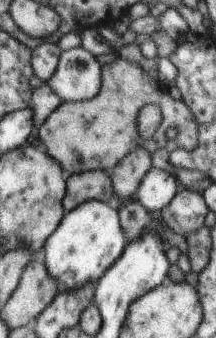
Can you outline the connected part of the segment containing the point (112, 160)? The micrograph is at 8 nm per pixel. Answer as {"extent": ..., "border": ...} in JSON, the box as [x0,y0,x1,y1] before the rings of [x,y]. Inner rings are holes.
{"extent":[39,59,199,174],"border":[[[117,59],[111,65],[103,67],[103,85],[95,98],[86,101],[61,103],[39,126],[39,140],[43,140],[47,152],[64,165],[70,174],[91,170],[110,172],[120,160],[123,160],[137,148],[145,148],[154,153],[165,147],[165,128],[173,126],[178,132],[175,142],[179,149],[195,150],[199,141],[199,125],[196,115],[185,106],[182,100],[173,100],[163,92],[139,64]],[[148,104],[159,104],[162,120],[157,132],[150,140],[143,139],[138,131],[139,111]]]}

